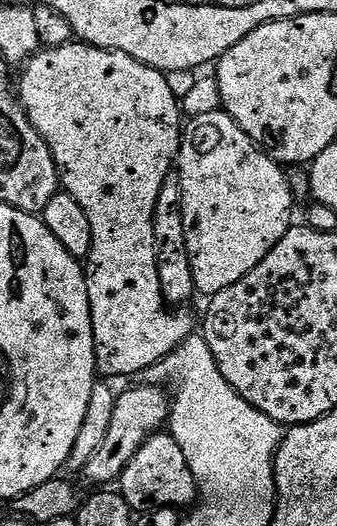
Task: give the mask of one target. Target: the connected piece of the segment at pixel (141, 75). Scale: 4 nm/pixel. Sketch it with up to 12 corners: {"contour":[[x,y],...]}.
{"contour":[[81,40],[16,93],[92,224],[96,370],[196,330],[162,300],[156,196],[184,115],[166,74]]}

